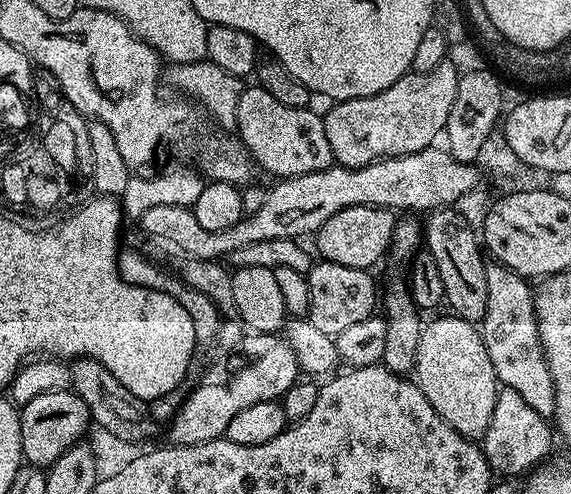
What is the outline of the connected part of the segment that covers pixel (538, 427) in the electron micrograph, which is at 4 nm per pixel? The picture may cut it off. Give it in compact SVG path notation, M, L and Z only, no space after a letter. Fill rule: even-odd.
M500 387L496 392L490 425L482 440L482 450L489 468L495 474L497 471L500 477L516 477L512 475L520 474L523 476L545 462L543 459L552 447L552 435L554 439L553 428L545 416L530 409L530 405L526 405L526 400L519 393L514 393L514 389Z

